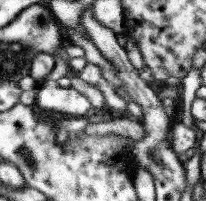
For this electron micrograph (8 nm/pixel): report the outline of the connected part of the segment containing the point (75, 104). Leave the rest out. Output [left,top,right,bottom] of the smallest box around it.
[36,80,91,117]

